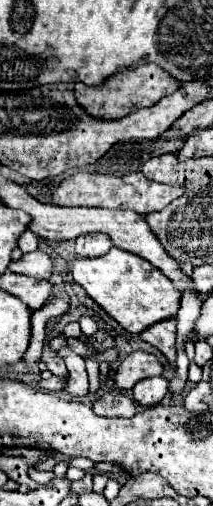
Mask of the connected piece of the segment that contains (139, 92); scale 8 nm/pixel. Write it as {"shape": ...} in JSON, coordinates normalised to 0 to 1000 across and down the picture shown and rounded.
{"shape":[[[662,126],[634,134],[596,134],[577,142],[549,142],[512,150],[484,166],[465,170],[408,170],[390,162],[352,162],[352,194],[371,206],[437,225],[446,233],[493,233],[493,237],[540,237],[596,229],[615,217],[718,209],[746,202],[765,190],[793,190],[850,170],[831,154],[812,154],[793,142],[775,142],[746,126]]]}

